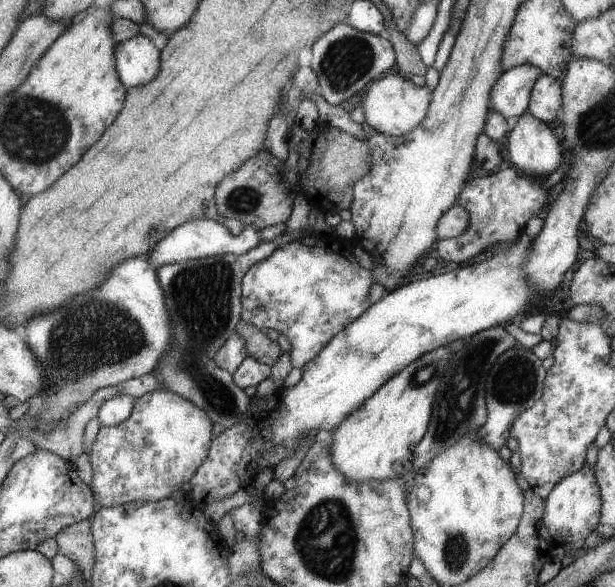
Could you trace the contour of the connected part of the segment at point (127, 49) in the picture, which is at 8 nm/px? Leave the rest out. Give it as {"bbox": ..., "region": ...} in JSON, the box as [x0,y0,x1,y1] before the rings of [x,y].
{"bbox":[117,34,161,87],"region":[[[142,34],[117,43],[117,72],[126,87],[138,87],[152,81],[160,71],[160,63],[161,50]]]}

